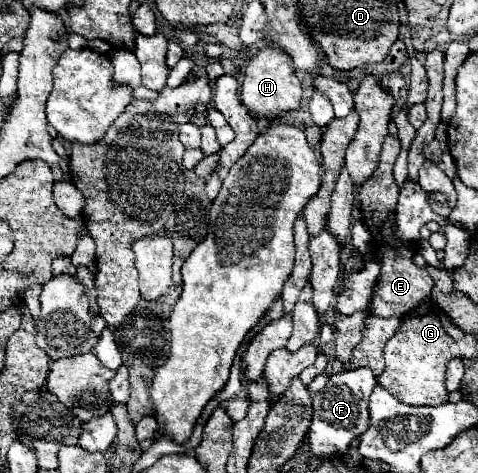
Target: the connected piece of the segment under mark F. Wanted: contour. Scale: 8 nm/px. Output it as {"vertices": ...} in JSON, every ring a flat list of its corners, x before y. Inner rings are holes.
{"vertices":[[370,368,342,370,330,376,324,390,312,394,312,424,308,430,308,444,316,456,344,454,352,440,368,428,368,398,376,386,376,376]]}

